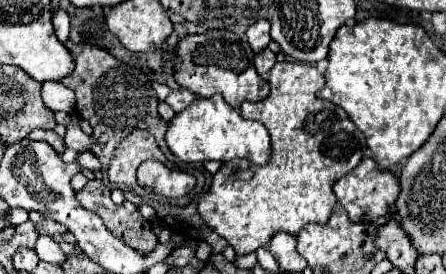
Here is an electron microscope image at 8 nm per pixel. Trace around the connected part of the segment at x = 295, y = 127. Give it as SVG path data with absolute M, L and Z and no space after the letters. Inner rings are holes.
M276 62L274 68L268 72L268 84L270 94L262 102L244 102L240 106L240 114L250 120L262 122L272 138L272 158L266 166L250 166L254 168L252 180L246 182L232 182L228 176L242 168L242 162L230 160L220 166L216 172L212 186L206 194L198 200L198 214L202 220L216 230L222 238L232 244L236 254L250 254L262 248L270 242L270 238L284 230L288 234L298 234L306 224L324 224L328 222L332 208L336 204L336 196L332 192L332 186L336 180L340 180L344 174L354 170L358 162L366 154L366 138L360 130L356 130L354 122L350 122L348 114L326 100L320 100L316 94L320 88L324 88L324 76L316 70L312 64L300 64L300 62Z

